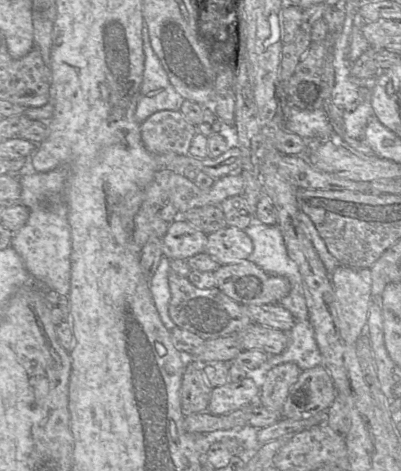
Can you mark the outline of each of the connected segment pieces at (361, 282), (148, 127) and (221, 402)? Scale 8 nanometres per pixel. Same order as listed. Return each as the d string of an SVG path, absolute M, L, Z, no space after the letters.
M338 265L330 281L338 307L340 335L347 345L354 345L367 323L371 304L370 269Z
M163 110L143 121L140 133L145 148L151 153L187 155L197 130L180 111Z
M251 378L228 382L211 389L207 411L222 416L256 402L258 394L259 389Z

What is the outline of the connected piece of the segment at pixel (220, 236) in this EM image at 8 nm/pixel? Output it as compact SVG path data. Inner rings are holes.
M226 226L207 235L204 252L220 265L228 265L246 260L253 251L249 236L236 227Z

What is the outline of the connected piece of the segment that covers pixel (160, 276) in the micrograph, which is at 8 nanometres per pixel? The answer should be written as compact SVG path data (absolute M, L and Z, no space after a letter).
M164 256L161 258L149 282L149 290L161 322L168 331L171 331L176 325L173 323L168 313L171 297L168 284L168 274L170 271L169 261L170 260Z

